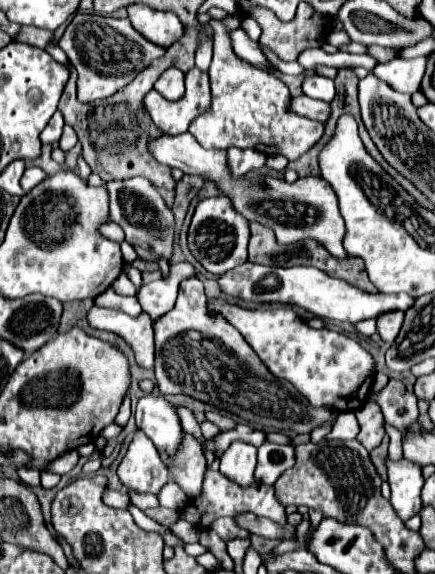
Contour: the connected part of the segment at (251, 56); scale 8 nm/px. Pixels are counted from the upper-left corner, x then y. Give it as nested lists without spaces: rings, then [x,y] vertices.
[[[239,26],[239,28],[235,28],[235,30],[231,30],[231,32],[229,32],[229,36],[231,36],[231,46],[233,46],[233,50],[235,50],[235,54],[237,54],[239,58],[243,58],[243,60],[251,62],[253,66],[265,68],[267,72],[269,72],[269,70],[273,70],[271,62],[263,56],[263,52],[261,52],[259,44],[257,44],[257,42],[253,42],[241,26]]]

